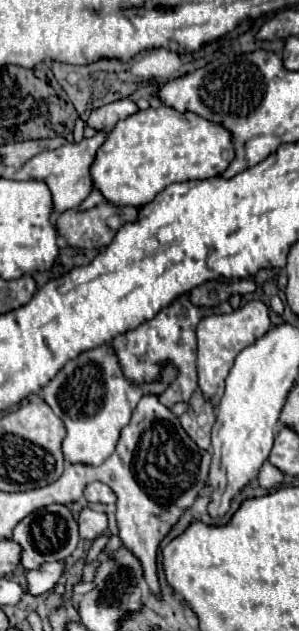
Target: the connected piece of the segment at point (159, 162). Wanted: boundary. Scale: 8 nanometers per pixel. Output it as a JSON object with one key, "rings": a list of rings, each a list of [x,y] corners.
{"rings":[[[161,105],[157,109],[137,111],[109,131],[103,147],[97,151],[95,163],[91,165],[91,183],[107,203],[139,209],[175,181],[221,175],[233,157],[235,149],[231,133],[225,127],[195,113],[179,113]]]}

